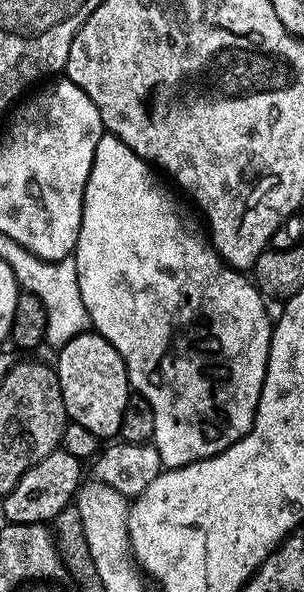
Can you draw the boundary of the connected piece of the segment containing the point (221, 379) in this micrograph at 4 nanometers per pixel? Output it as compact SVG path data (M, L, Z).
M104 134L95 146L94 162L89 180L85 186L85 196L81 206L81 226L78 230L75 257L78 268L78 288L82 304L86 308L88 323L119 354L129 375L129 387L142 396L144 403L153 414L153 438L151 443L157 448L162 465L166 469L182 468L191 462L199 462L227 450L239 438L243 438L253 426L253 414L257 409L263 378L267 370L271 316L265 313L266 301L257 285L248 275L230 268L217 255L204 235L202 237L189 225L187 217L181 213L177 200L157 181L158 173L146 161L130 150L123 141Z

